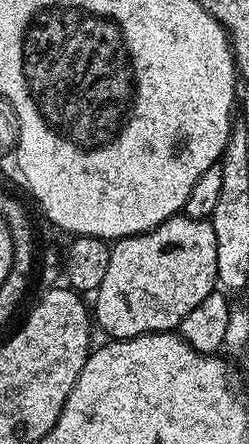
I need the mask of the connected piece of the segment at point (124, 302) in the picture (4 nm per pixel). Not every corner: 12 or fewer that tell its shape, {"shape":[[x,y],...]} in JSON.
{"shape":[[207,219],[115,240],[94,293],[112,339],[175,332],[217,290]]}

